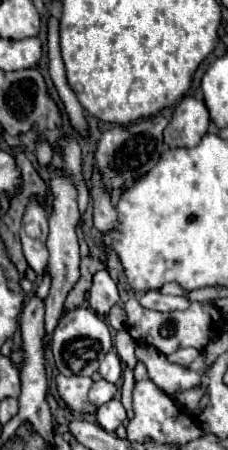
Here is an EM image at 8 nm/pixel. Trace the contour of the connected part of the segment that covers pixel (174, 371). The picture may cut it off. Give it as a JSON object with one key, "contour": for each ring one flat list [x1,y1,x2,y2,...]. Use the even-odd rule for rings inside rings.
{"contour":[[138,345,136,357,142,361,148,369,148,377,164,391,174,393,182,389,190,389,200,383,204,373,204,357,200,355,190,367,182,367,176,363,168,363,168,357,160,353,156,347]]}

